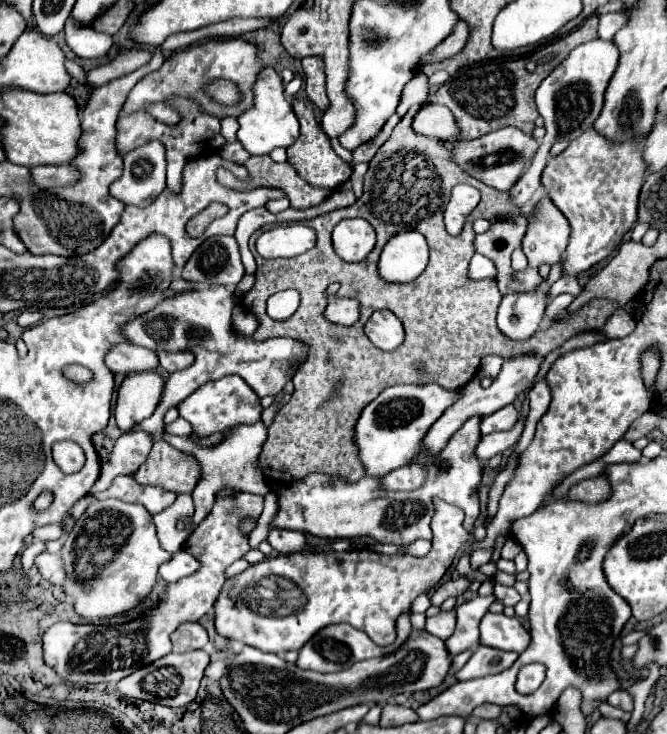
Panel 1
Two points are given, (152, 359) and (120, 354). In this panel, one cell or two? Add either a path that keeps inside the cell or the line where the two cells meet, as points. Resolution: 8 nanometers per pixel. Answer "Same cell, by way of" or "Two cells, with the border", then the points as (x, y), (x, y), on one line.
Same cell, by way of (134, 360)

